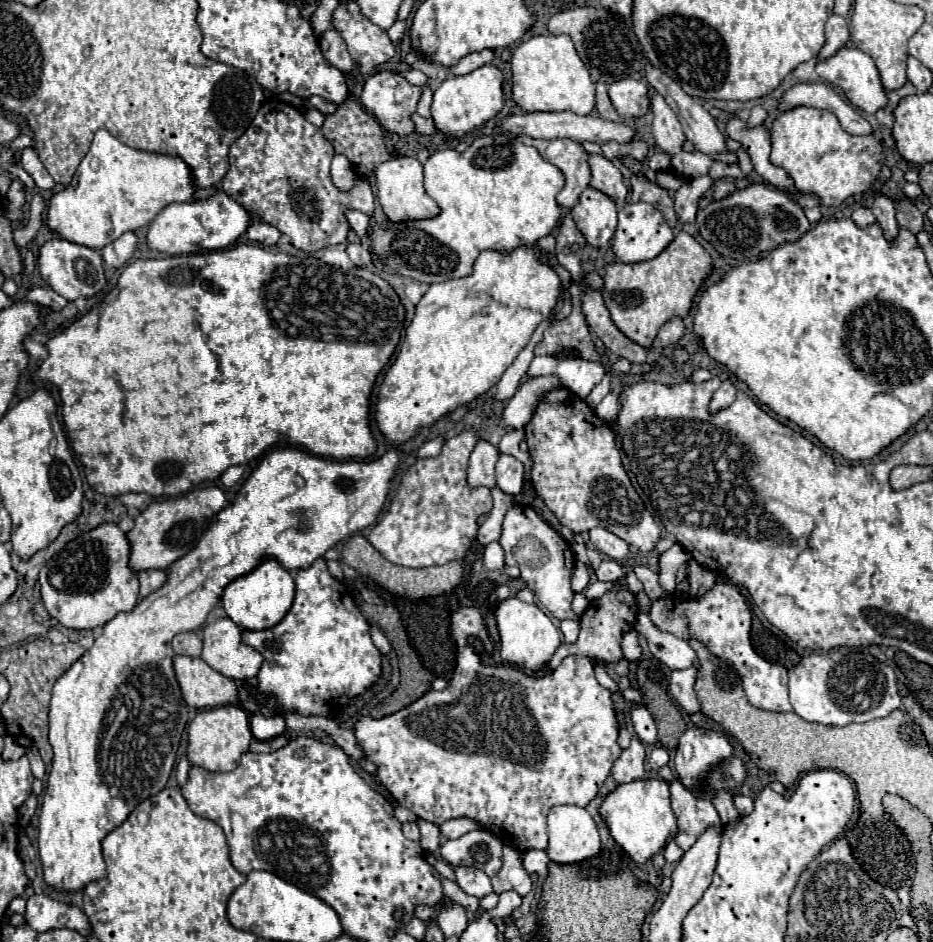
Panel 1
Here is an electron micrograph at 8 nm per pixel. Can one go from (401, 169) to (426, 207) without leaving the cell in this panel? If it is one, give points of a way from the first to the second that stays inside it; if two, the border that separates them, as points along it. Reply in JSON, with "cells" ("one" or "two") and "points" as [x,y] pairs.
{"cells":"one","points":[[409,191]]}

